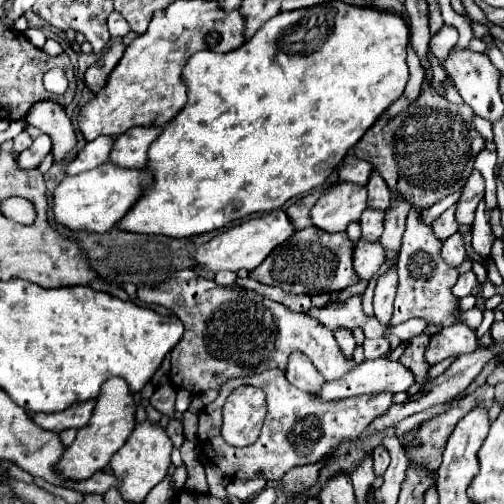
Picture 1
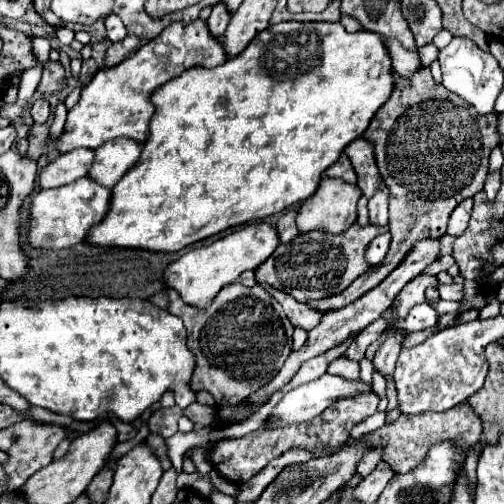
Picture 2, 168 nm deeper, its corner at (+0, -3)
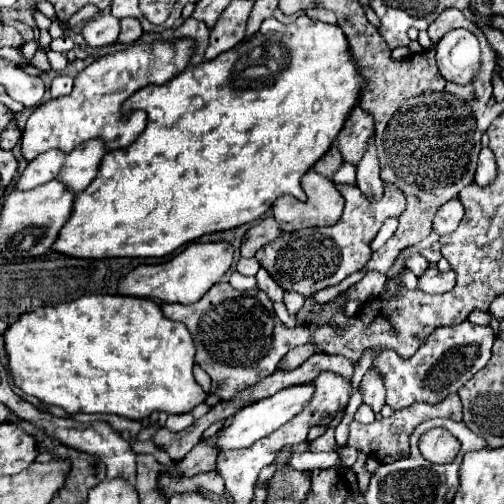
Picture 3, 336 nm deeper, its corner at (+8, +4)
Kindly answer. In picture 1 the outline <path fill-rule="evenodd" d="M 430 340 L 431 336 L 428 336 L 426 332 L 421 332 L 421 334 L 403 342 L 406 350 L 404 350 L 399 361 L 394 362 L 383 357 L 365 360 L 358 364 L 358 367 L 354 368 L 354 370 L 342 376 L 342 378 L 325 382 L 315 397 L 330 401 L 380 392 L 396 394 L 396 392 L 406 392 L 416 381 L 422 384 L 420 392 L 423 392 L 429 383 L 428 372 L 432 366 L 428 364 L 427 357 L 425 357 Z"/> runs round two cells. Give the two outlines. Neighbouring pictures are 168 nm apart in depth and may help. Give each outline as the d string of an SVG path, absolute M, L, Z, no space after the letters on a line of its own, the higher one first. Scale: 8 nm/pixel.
M421 332L421 334L410 338L410 340L406 340L403 342L406 350L404 350L399 360L406 368L412 370L416 381L422 384L420 392L423 392L429 383L428 372L432 365L428 364L425 353L428 345L430 345L430 340L431 336L428 336L426 332Z
M380 357L365 360L338 380L325 382L315 397L330 401L380 392L396 394L406 392L414 382L411 369L400 361Z

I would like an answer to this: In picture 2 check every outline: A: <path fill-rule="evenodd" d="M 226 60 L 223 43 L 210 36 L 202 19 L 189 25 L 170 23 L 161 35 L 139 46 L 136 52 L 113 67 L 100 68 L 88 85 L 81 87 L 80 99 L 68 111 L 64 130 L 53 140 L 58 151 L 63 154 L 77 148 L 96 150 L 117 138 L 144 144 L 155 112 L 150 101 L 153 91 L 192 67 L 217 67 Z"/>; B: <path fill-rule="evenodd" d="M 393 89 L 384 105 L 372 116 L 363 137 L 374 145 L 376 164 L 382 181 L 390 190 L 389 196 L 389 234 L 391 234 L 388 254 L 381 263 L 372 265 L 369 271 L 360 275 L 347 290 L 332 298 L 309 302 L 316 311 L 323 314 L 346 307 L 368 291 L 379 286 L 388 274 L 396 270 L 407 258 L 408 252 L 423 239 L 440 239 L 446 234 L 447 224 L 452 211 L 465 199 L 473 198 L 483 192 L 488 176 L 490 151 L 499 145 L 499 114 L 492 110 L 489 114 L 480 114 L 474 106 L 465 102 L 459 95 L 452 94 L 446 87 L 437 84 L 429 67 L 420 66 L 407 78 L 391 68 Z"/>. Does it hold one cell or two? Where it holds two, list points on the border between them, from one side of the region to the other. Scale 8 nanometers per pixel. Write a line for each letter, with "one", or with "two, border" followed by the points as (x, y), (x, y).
A: one
B: one

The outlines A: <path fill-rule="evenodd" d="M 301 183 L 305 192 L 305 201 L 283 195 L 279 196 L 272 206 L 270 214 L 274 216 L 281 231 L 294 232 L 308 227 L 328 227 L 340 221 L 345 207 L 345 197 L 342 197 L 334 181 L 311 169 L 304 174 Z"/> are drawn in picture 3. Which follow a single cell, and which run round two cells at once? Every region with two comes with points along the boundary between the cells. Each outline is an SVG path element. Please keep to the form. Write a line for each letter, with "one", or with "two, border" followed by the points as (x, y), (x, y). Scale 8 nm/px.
A: one

